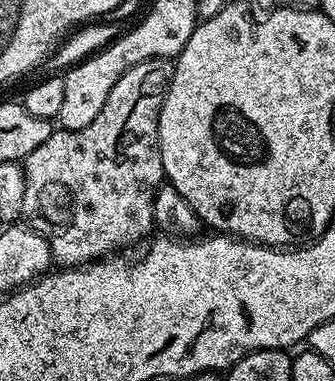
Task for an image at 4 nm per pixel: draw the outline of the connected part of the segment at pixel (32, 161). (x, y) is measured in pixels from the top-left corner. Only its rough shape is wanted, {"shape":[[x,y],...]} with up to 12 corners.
{"shape":[[170,58],[133,64],[22,163],[60,267],[142,243]]}

